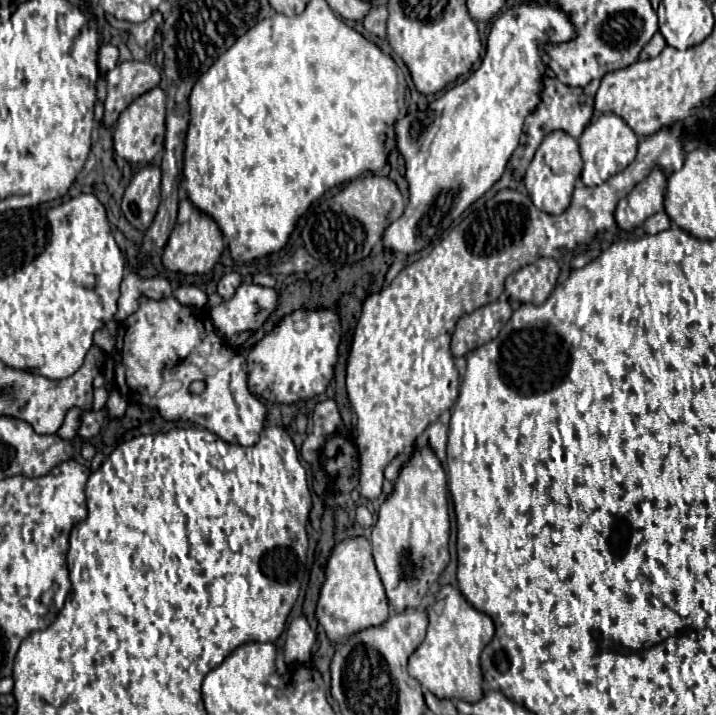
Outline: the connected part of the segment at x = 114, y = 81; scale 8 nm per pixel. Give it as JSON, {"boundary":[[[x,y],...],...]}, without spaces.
{"boundary":[[[128,60],[120,62],[112,72],[108,72],[106,80],[108,80],[108,96],[104,100],[106,110],[102,124],[114,128],[118,116],[132,100],[136,100],[138,96],[160,84],[160,72],[150,62]]]}

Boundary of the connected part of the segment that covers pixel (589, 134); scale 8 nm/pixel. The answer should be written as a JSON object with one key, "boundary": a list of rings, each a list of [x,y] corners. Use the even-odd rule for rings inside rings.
{"boundary":[[[600,114],[596,120],[592,120],[586,130],[580,136],[580,154],[584,160],[582,170],[582,182],[586,186],[598,186],[606,182],[610,176],[622,172],[634,158],[638,148],[638,138],[632,132],[632,128],[616,114]]]}

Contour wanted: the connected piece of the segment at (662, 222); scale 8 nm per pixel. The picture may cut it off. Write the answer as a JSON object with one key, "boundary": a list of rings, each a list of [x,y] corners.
{"boundary":[[[658,212],[658,214],[654,214],[654,216],[650,216],[650,218],[646,220],[644,230],[646,230],[648,234],[658,234],[658,232],[662,232],[662,230],[668,230],[670,224],[672,224],[672,222],[668,220],[668,214],[666,214],[666,212]]]}

